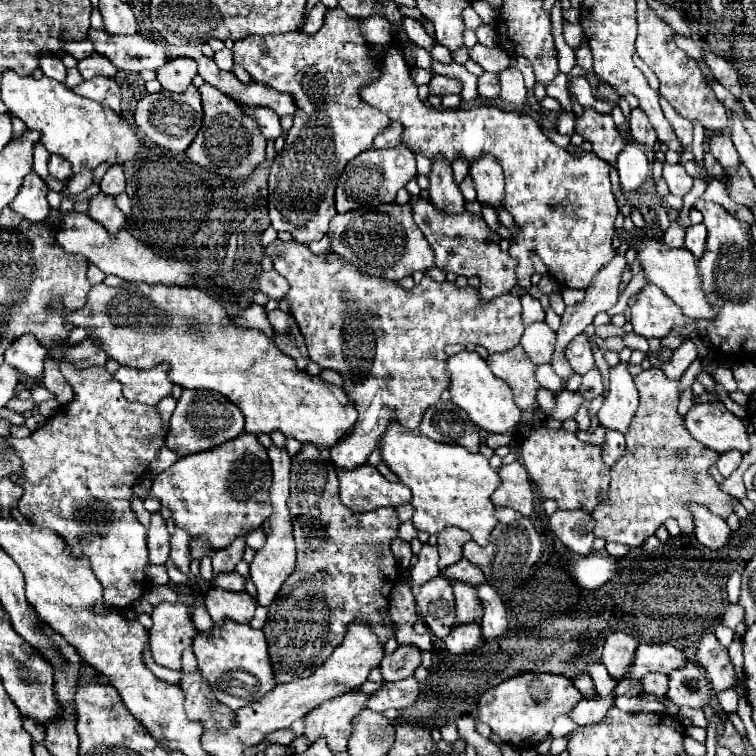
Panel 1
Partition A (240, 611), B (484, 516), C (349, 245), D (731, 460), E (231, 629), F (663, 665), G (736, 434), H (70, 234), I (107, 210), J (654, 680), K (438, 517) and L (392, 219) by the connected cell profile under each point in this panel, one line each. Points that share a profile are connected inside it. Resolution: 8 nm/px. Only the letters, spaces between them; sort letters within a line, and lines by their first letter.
A
B K
C L
D
E
F
G
H
I
J

